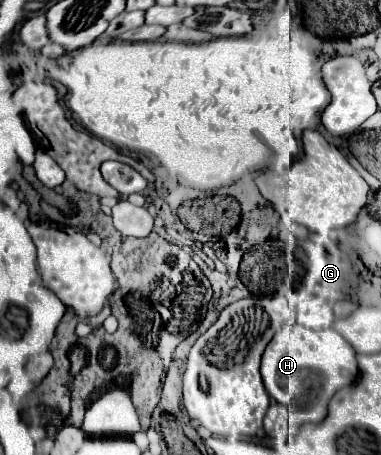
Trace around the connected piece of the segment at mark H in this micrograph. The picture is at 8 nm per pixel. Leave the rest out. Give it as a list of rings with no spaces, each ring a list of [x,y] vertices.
[[[286,323],[268,343],[262,355],[260,373],[272,399],[284,403],[292,417],[304,415],[304,421],[294,421],[296,425],[302,425],[320,423],[328,415],[328,401],[336,391],[352,385],[358,375],[358,363],[354,349],[340,333],[336,333],[336,329],[312,331],[298,323]]]

